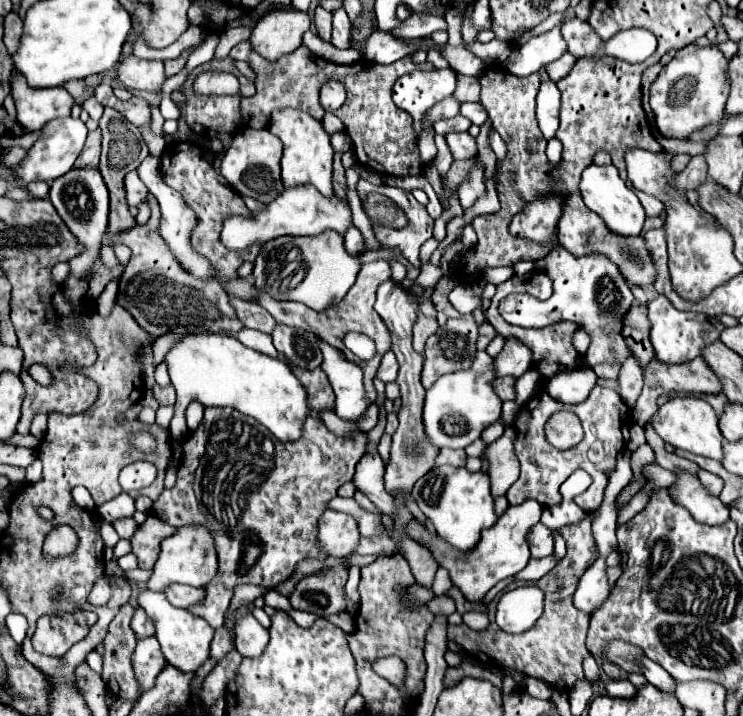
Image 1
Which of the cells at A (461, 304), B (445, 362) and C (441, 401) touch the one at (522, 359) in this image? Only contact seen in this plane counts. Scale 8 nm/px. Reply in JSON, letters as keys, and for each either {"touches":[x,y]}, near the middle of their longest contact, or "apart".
{"A":"apart","B":"apart","C":{"touches":[494,368]}}

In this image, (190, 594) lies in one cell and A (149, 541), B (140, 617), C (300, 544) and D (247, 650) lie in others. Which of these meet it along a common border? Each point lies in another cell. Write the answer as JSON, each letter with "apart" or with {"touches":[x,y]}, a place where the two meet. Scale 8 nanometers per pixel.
{"A":"apart","B":"apart","C":{"touches":[202,600]},"D":"apart"}

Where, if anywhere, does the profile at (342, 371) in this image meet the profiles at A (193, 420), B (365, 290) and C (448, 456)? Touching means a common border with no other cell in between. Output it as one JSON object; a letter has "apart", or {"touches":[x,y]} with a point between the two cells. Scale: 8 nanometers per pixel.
{"A":"apart","B":{"touches":[353,362]},"C":"apart"}

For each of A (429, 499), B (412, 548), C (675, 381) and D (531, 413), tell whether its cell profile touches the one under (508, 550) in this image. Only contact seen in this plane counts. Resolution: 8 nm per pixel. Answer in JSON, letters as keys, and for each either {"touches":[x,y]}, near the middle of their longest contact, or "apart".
{"A":{"touches":[473,547]},"B":{"touches":[426,547]},"C":"apart","D":{"touches":[528,499]}}

